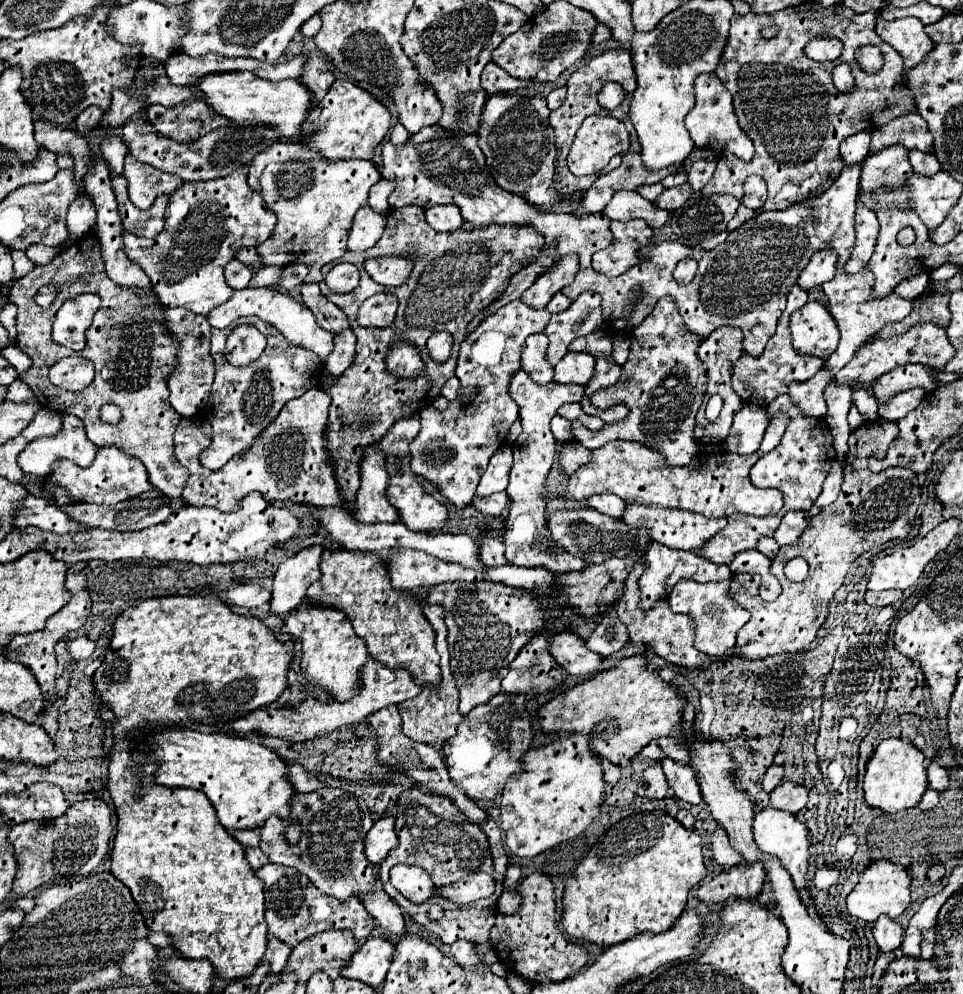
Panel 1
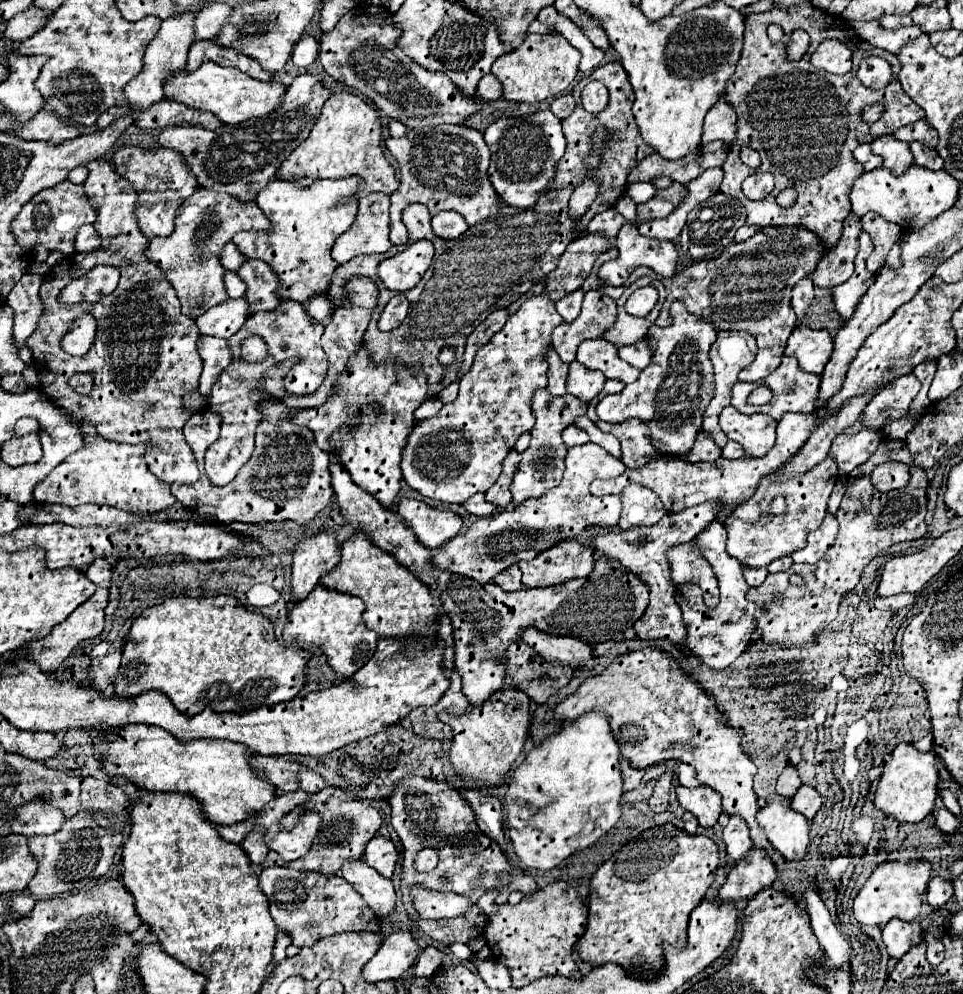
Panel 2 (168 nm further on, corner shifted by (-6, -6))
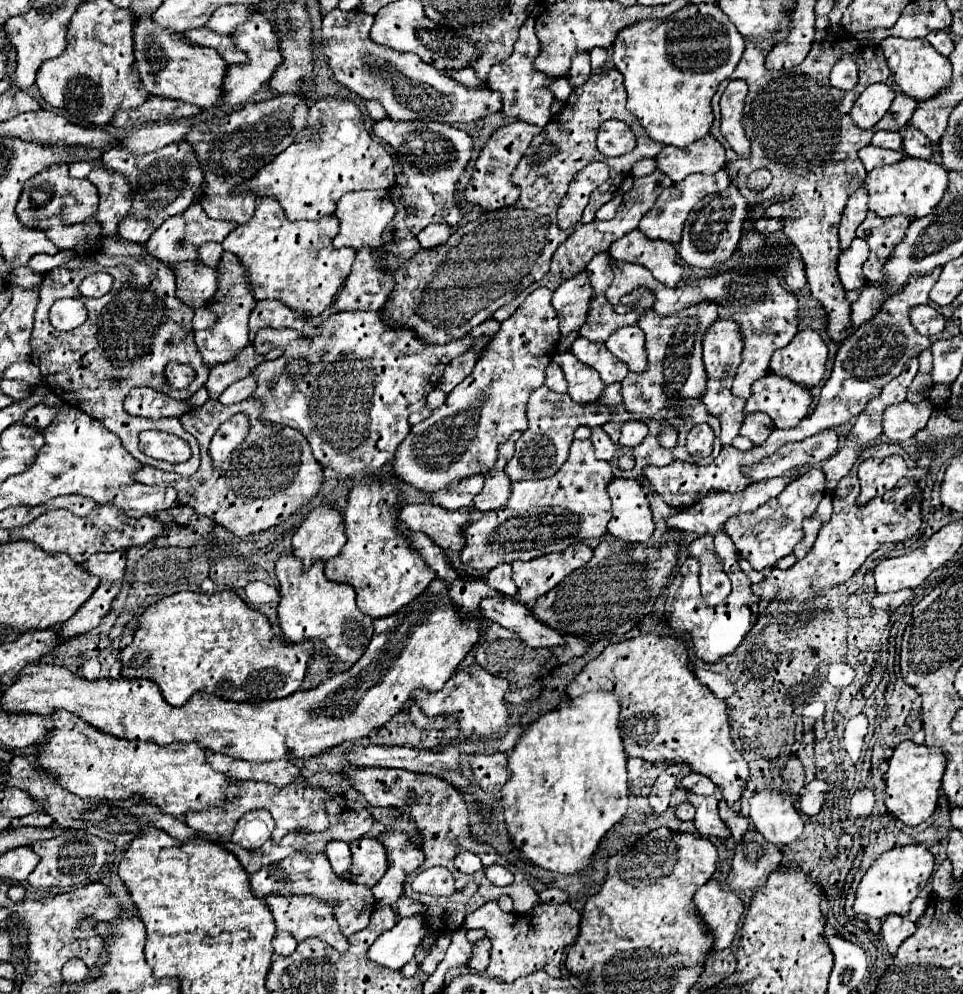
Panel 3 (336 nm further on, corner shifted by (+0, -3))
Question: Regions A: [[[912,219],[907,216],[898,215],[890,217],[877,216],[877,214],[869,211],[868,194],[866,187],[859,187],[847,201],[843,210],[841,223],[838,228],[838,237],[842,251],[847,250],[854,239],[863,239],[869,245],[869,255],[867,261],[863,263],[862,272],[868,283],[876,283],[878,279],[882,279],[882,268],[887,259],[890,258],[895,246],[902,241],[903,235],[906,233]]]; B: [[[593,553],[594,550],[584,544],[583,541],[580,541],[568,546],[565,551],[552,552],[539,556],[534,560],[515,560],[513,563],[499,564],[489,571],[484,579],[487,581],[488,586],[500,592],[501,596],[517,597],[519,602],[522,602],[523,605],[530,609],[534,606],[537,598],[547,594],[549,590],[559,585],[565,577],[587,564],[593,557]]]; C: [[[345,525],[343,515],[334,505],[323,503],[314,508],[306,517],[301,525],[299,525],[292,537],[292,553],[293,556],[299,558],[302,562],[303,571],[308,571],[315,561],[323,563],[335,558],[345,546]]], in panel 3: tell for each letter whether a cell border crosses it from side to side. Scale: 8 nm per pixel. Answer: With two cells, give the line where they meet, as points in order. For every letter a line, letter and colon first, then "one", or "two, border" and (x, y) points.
A: two, border (868, 210), (856, 228), (855, 235), (857, 237)
B: two, border (511, 563), (511, 576), (517, 589), (517, 596)
C: one

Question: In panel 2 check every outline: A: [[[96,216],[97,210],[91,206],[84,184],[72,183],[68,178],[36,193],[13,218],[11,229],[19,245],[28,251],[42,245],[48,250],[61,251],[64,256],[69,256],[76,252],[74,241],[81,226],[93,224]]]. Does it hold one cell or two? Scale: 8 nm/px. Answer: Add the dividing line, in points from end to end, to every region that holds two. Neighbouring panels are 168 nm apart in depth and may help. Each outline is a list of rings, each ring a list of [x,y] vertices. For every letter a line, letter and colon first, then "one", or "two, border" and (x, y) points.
A: one

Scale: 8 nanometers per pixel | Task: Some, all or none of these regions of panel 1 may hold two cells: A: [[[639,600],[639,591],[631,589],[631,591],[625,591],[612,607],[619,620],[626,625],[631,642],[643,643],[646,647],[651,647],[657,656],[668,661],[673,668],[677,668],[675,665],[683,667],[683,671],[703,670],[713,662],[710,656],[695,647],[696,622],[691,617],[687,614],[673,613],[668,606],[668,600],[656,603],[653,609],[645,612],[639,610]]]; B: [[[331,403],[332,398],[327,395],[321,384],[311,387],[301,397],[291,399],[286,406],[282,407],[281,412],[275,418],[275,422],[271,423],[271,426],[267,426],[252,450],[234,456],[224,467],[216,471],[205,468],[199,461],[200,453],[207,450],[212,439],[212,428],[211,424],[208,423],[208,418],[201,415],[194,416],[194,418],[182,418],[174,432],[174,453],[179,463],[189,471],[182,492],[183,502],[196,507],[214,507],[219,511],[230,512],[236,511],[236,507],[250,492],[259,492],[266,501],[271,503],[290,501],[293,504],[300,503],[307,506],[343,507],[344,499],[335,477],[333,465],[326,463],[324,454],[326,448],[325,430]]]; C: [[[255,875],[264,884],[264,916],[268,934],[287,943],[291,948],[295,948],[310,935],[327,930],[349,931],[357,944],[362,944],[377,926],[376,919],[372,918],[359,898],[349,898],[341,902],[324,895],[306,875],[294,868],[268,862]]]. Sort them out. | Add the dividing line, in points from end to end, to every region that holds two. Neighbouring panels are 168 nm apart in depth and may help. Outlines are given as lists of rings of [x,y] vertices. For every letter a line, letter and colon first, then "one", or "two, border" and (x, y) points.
A: one
B: one
C: one

